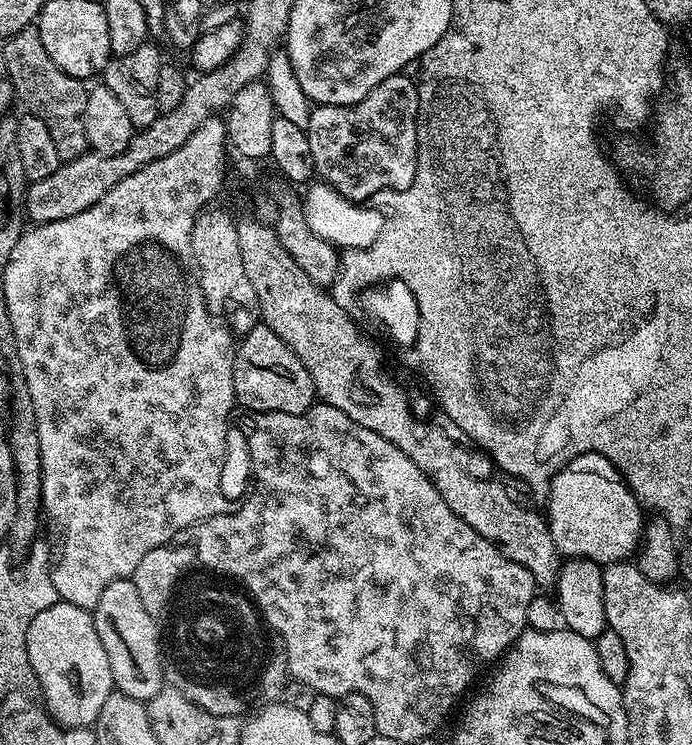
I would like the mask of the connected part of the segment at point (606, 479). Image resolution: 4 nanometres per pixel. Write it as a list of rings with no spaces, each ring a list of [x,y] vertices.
[[[587,452],[581,456],[571,457],[567,465],[552,477],[546,503],[548,503],[548,512],[546,511],[548,529],[561,557],[593,560],[595,564],[601,566],[618,564],[635,557],[640,547],[640,538],[644,534],[646,516],[640,513],[642,505],[636,499],[635,491],[617,475],[608,459],[602,454]]]

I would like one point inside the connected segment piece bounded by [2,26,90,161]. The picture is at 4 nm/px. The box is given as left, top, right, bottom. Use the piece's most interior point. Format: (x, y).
(51, 94)

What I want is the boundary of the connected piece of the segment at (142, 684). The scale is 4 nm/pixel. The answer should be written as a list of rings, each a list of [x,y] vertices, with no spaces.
[[[131,578],[110,582],[110,586],[102,590],[102,598],[98,598],[91,613],[98,638],[102,638],[106,658],[110,658],[110,674],[115,691],[145,702],[152,700],[154,694],[158,694],[166,684],[164,660],[160,657],[161,625],[157,617],[146,614],[146,606],[142,606],[142,597]]]

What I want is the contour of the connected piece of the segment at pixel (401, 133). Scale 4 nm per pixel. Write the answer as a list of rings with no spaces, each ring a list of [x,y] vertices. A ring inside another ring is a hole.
[[[408,74],[386,78],[353,104],[317,104],[306,123],[316,176],[348,200],[368,202],[380,192],[408,188],[416,173],[413,116],[416,80]]]

